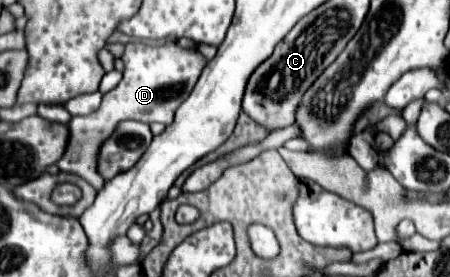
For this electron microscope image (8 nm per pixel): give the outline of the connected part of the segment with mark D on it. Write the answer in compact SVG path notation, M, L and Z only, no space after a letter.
M140 42L126 44L122 62L126 66L124 78L114 90L104 94L102 106L88 116L74 116L70 120L68 148L58 162L58 168L62 172L80 176L82 180L90 182L96 188L96 192L102 190L104 186L104 180L96 170L98 146L102 146L102 142L114 132L118 122L138 120L144 124L152 124L152 122L170 124L174 120L176 108L190 96L190 90L194 88L200 72L206 66L206 58L196 48L182 48L172 42L166 42L162 46L146 46Z

